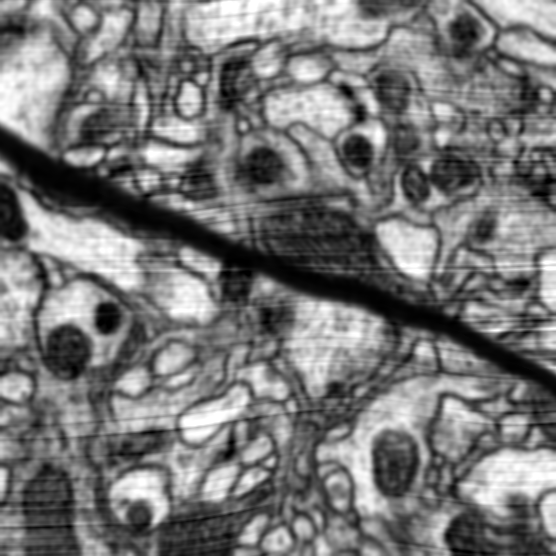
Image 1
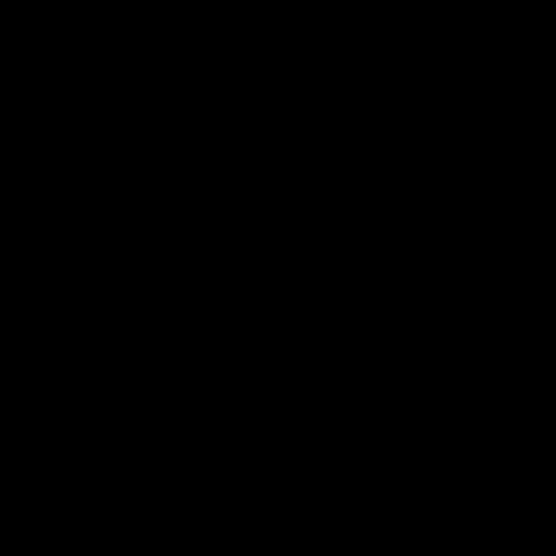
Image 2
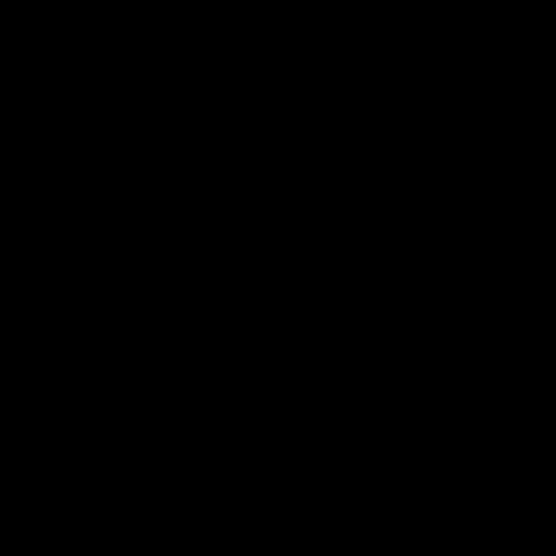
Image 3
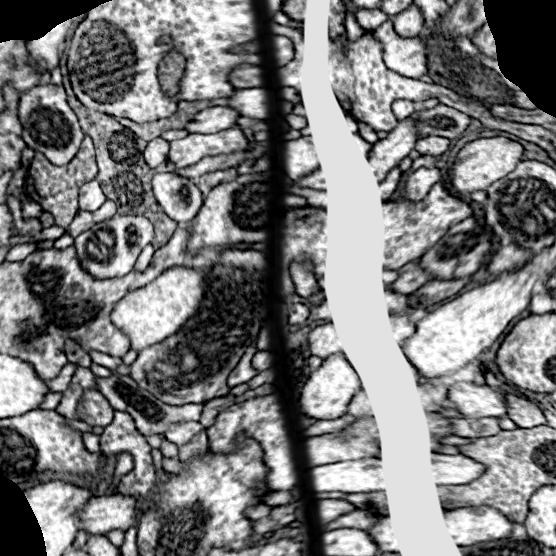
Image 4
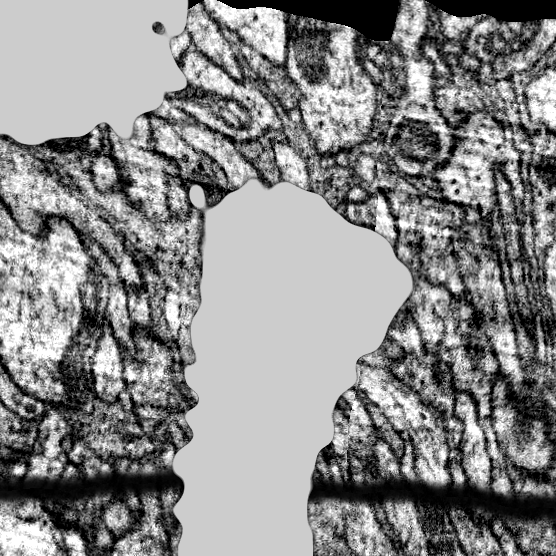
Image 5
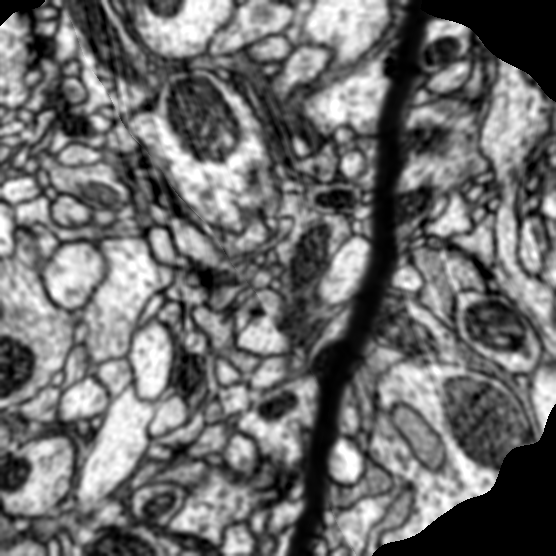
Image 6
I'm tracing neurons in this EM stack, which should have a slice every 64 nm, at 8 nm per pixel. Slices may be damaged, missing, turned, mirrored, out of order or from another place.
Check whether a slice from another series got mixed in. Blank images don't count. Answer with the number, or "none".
5

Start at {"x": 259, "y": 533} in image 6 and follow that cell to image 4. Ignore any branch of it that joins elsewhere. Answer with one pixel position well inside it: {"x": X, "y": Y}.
{"x": 429, "y": 161}

